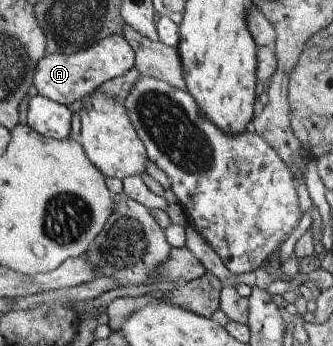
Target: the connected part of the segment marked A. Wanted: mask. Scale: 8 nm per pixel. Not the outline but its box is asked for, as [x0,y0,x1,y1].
[32,34,134,106]

